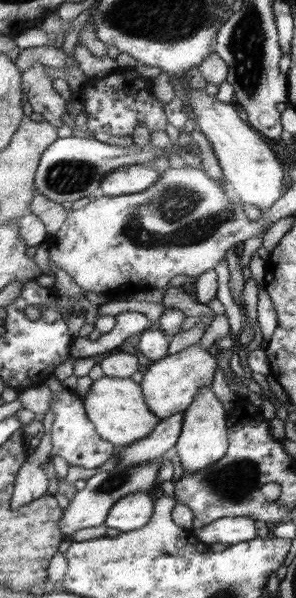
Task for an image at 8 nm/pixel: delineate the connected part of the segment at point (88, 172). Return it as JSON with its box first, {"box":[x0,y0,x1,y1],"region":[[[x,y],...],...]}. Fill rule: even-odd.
{"box":[33,135,167,203],"region":[[[69,135],[69,137],[59,137],[49,146],[41,151],[39,162],[35,174],[33,175],[33,189],[35,193],[43,195],[46,199],[54,203],[64,203],[64,201],[76,201],[81,197],[90,195],[96,188],[100,187],[100,181],[106,177],[105,175],[117,167],[127,166],[128,164],[139,164],[153,160],[156,156],[164,154],[167,159],[166,153],[160,148],[155,148],[152,144],[147,143],[144,147],[136,147],[129,145],[128,147],[116,147],[115,145],[108,145],[93,139],[78,138]]]}

